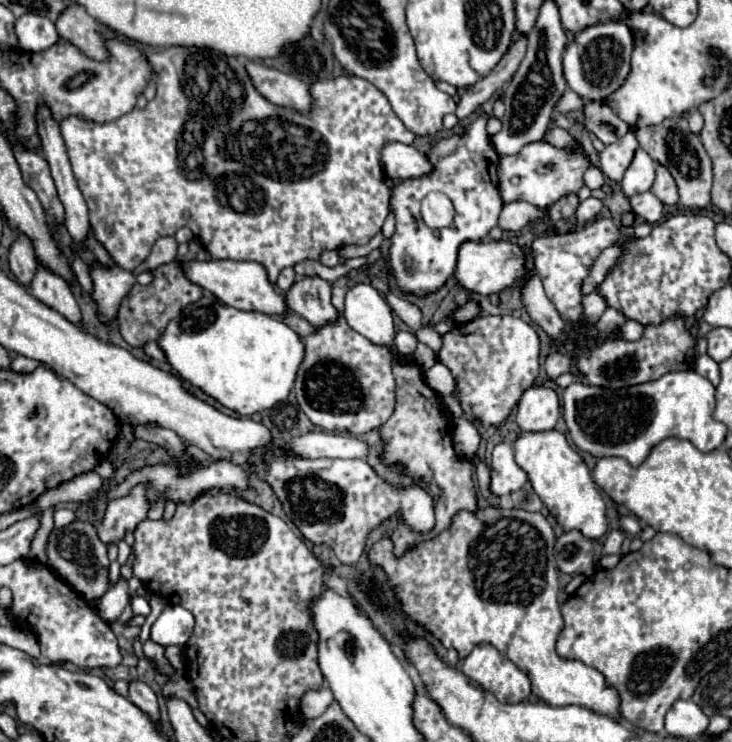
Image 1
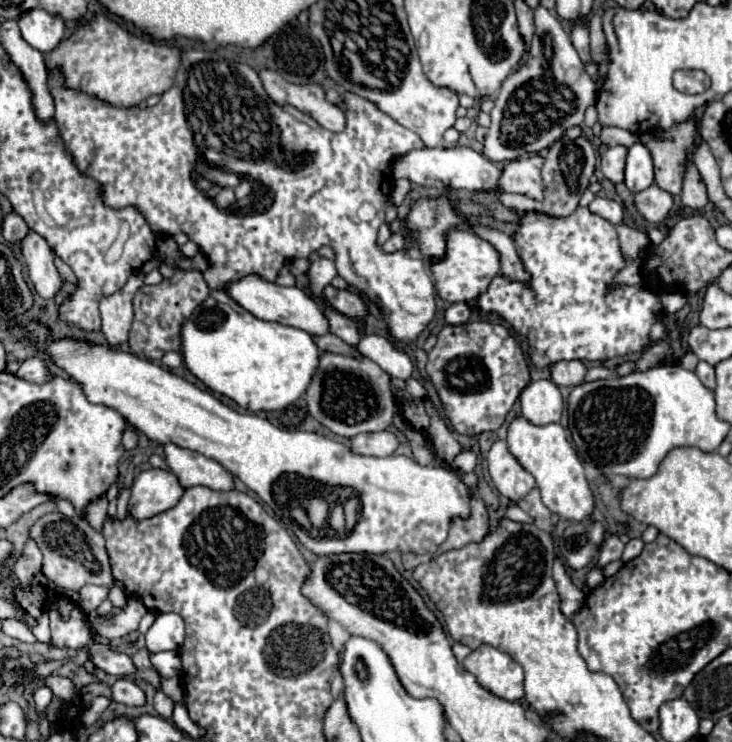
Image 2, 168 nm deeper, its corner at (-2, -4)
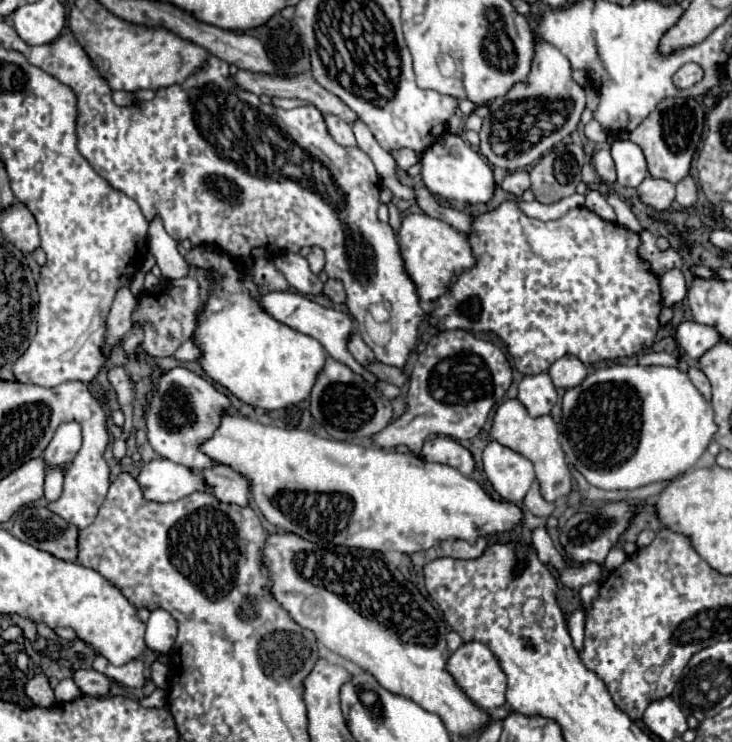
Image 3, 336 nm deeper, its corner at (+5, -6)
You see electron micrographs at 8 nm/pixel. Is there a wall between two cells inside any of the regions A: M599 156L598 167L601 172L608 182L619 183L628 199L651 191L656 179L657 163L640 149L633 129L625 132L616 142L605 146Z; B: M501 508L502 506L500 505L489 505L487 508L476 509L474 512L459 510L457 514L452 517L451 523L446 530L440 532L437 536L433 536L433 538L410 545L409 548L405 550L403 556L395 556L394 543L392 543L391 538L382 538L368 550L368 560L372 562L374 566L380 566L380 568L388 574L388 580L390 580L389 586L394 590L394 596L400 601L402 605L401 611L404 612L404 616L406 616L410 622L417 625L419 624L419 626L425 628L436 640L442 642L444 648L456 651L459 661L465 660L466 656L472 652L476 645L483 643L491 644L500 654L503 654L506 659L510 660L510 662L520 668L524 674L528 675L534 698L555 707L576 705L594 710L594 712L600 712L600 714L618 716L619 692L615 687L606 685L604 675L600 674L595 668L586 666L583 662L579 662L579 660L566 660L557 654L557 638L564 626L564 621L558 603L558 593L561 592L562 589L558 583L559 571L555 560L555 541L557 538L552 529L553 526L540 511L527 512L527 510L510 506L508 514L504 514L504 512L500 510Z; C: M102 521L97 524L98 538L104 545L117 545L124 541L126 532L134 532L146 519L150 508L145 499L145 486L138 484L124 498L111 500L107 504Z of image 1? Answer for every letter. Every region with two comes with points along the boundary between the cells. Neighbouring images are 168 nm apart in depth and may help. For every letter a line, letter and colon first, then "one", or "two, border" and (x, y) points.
A: two, border (639, 149), (635, 152), (619, 183)
B: one
C: one

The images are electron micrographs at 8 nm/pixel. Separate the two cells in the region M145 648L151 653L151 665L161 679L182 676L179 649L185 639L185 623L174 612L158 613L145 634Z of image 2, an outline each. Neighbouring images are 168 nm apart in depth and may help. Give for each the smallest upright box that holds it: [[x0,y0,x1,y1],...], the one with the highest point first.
[[145,612,185,653],[151,651,182,679]]

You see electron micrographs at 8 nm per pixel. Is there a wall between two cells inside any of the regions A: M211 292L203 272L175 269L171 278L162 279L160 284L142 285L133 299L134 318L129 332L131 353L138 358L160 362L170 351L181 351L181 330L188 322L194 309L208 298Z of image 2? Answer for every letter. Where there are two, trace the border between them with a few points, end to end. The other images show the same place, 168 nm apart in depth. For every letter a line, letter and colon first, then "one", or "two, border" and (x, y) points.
A: one

